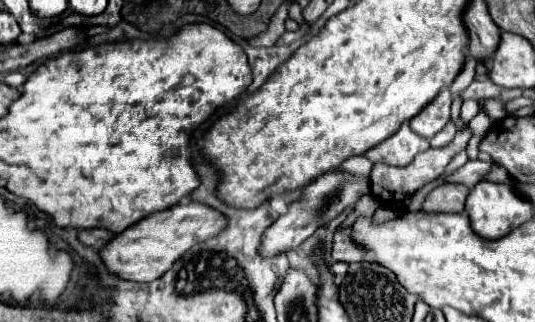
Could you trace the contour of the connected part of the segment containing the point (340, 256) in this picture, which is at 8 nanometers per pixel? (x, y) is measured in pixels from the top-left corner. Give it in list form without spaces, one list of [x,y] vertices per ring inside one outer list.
[[[339,229],[335,231],[335,245],[331,255],[335,253],[335,261],[345,261],[345,263],[355,263],[355,261],[363,261],[363,257],[367,255],[361,247],[357,247],[351,241],[351,229]]]

